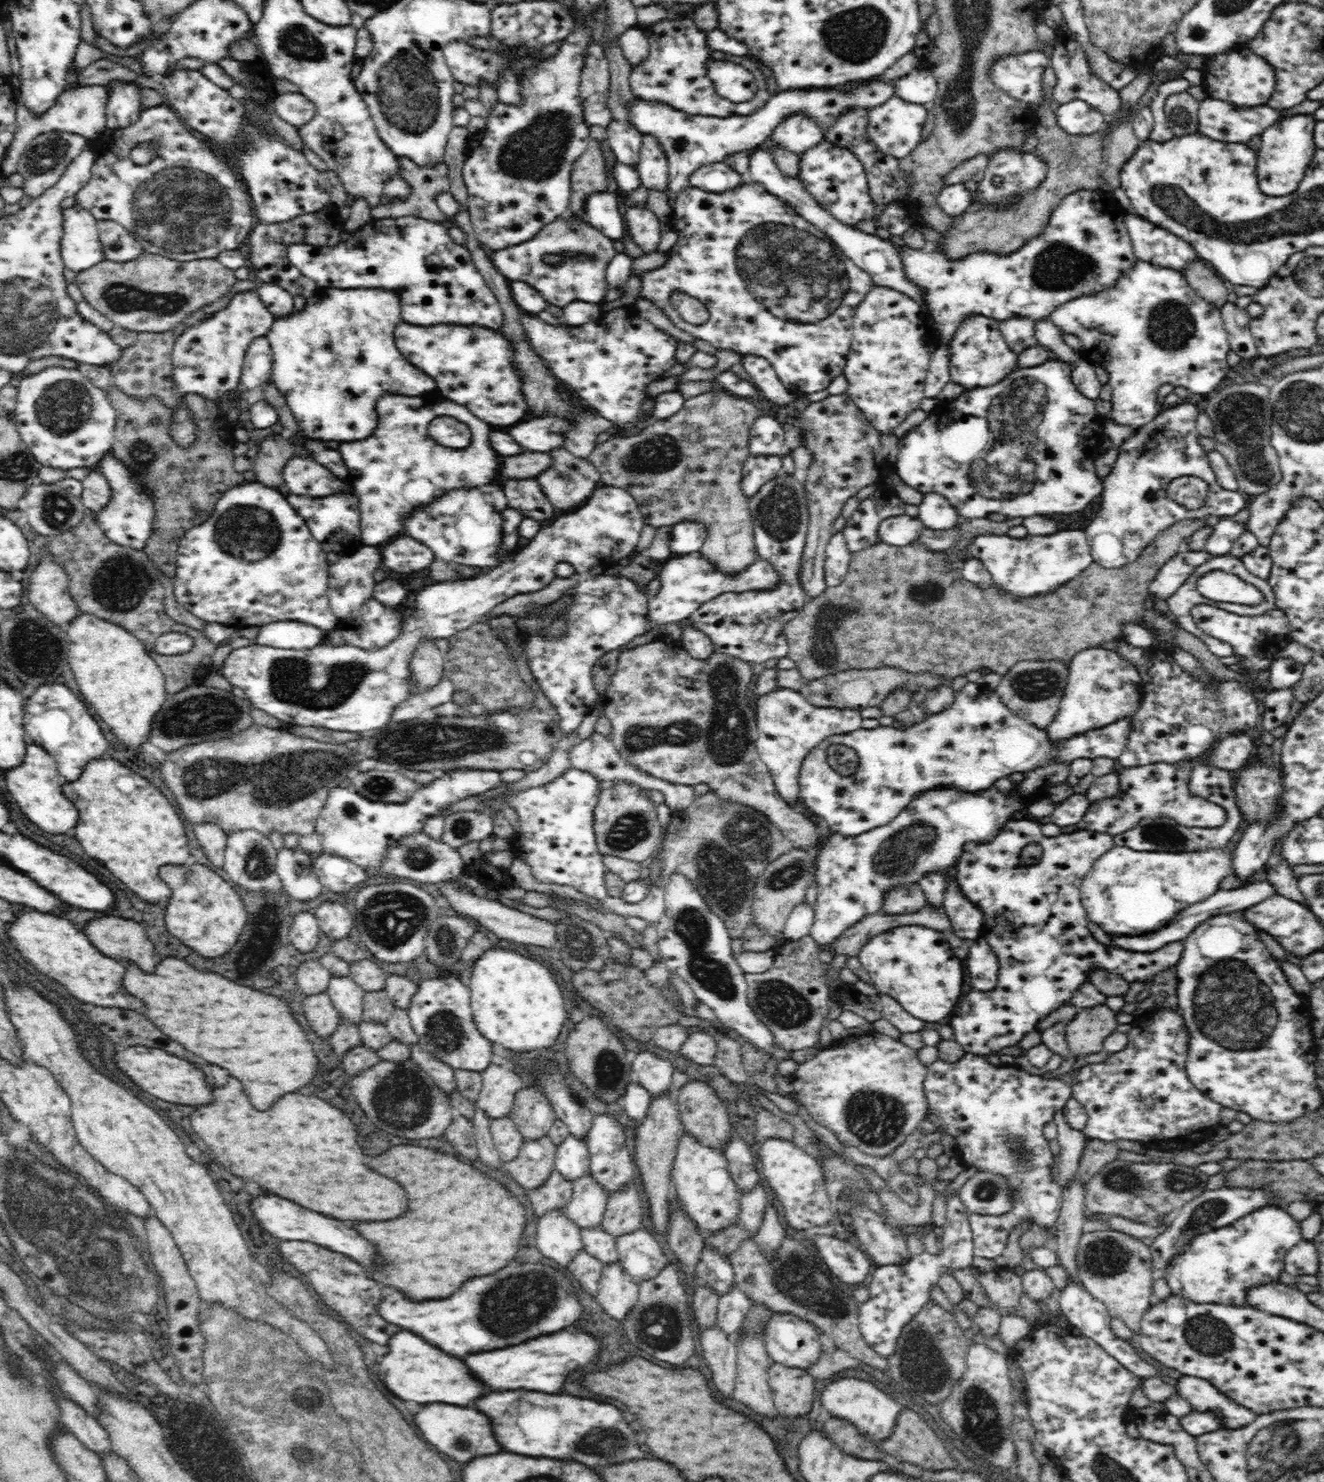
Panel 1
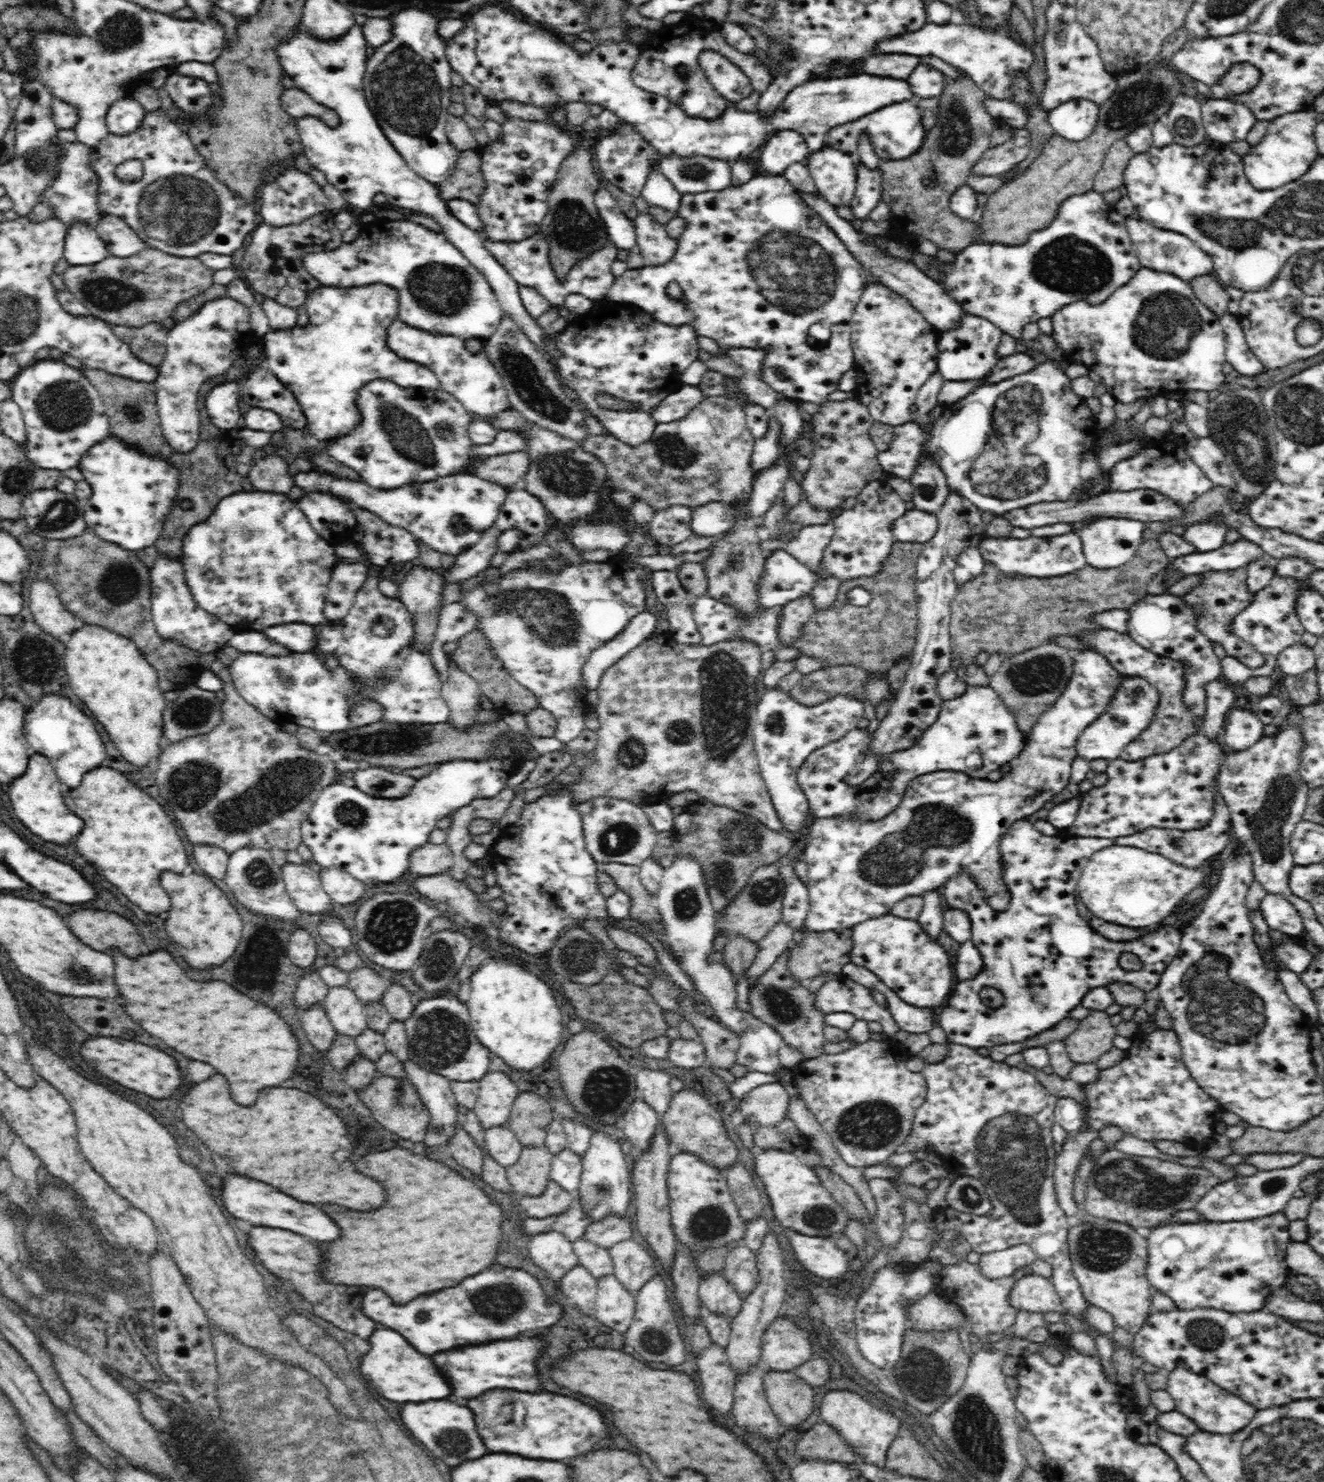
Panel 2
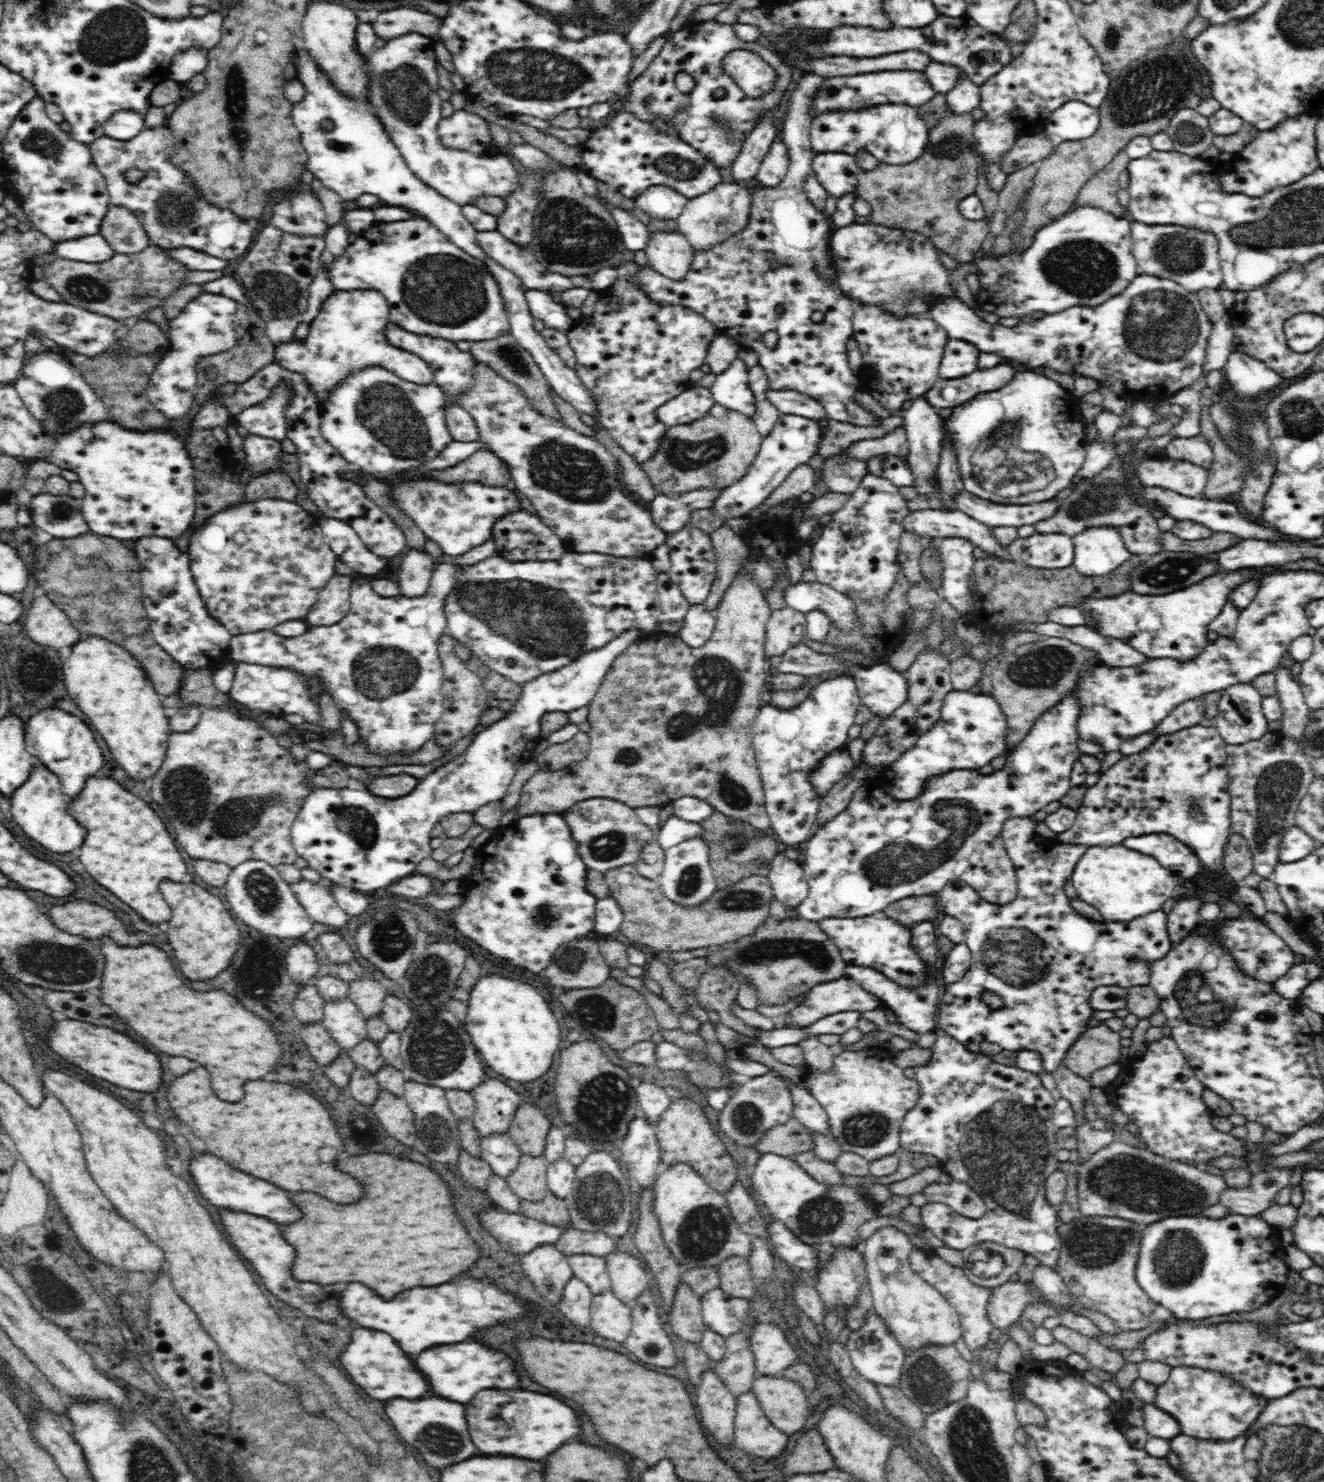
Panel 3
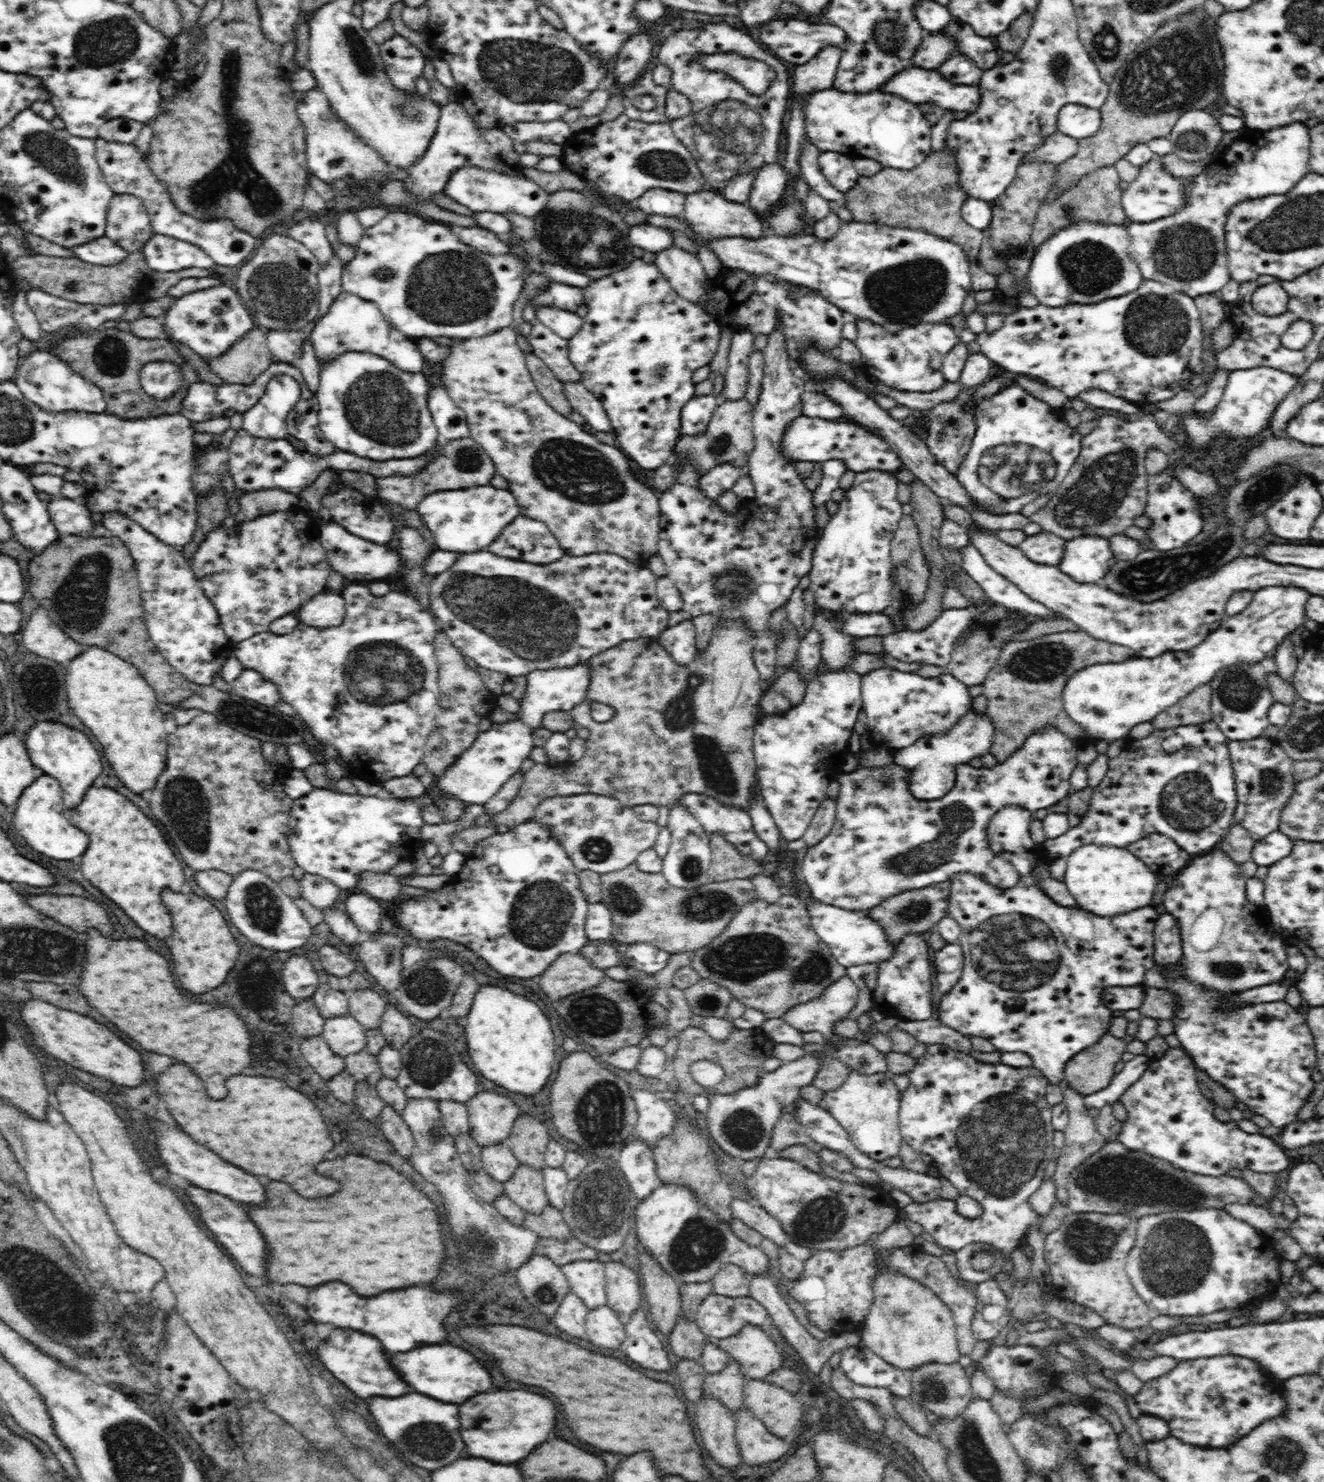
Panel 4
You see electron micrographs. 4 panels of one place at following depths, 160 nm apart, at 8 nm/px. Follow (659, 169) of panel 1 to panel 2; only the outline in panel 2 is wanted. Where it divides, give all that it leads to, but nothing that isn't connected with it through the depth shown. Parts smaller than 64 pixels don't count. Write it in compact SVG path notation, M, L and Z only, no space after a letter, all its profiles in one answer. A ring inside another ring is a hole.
M657 169L650 170L641 196L649 206L659 206L675 213L680 206L681 194L679 190L676 190L676 187Z

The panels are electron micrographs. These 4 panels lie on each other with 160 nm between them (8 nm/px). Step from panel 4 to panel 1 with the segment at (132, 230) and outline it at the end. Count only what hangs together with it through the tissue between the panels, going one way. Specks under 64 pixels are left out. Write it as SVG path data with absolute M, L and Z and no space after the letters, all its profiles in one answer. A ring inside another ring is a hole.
M98 221L99 240L106 261L136 261L146 252L138 239L122 225L114 221Z

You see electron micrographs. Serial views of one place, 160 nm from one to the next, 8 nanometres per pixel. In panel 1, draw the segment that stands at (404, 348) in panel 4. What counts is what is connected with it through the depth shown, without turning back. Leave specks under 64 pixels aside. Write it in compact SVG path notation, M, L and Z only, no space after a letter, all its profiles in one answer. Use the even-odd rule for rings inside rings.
M318 288L316 294L310 296L304 308L301 311L296 309L288 315L275 318L270 330L265 334L269 340L273 352L273 365L271 370L271 381L275 387L282 392L287 400L288 407L298 423L300 429L308 439L329 441L359 441L368 438L376 428L379 416L376 414L376 398L384 396L384 394L402 394L402 396L424 396L431 391L436 390L435 381L428 377L422 370L416 370L411 362L406 362L406 358L402 358L402 354L398 352L398 347L394 344L396 324L402 320L401 306L399 298L394 294L378 294L378 290L322 290Z

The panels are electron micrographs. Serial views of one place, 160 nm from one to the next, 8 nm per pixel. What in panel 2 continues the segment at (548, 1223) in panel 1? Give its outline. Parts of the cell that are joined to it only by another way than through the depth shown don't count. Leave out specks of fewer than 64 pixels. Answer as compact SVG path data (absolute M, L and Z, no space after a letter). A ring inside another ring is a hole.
M559 1232L534 1234L529 1240L529 1254L534 1265L541 1268L546 1276L559 1282L568 1270L578 1265L573 1253L572 1241Z

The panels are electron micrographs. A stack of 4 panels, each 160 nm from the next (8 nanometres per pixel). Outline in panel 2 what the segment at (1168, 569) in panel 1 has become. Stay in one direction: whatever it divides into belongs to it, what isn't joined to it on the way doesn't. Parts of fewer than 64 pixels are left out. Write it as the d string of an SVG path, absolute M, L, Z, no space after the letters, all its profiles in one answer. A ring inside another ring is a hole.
M1239 539L1237 542L1226 543L1222 548L1210 552L1198 552L1179 557L1173 562L1173 570L1179 574L1200 575L1209 571L1230 571L1262 559L1264 549L1250 542Z

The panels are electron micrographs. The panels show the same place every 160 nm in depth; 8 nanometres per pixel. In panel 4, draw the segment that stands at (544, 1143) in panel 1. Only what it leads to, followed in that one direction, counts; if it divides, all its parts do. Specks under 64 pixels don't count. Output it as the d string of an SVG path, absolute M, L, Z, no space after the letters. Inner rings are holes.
M520 1164L512 1178L503 1182L505 1195L526 1213L540 1214L549 1204L542 1169Z

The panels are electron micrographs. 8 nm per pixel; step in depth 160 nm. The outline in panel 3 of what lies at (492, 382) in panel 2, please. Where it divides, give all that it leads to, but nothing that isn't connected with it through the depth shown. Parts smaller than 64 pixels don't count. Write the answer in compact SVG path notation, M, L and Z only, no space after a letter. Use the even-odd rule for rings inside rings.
M391 322L387 324L385 335L390 345L402 348L402 350L408 350L408 352L420 356L424 362L427 362L427 365L432 368L434 384L445 391L451 399L471 387L473 383L473 368L475 362L478 360L475 360L472 354L470 354L470 351L466 350L462 344L457 344L452 341L448 342L446 339L442 340L442 338L414 334ZM458 346L462 346L462 348L458 348Z

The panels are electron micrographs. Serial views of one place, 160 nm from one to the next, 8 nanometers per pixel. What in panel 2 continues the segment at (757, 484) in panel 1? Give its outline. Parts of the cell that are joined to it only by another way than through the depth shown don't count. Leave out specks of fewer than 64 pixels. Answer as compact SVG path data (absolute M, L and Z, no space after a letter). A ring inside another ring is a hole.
M771 415L768 430L763 437L755 439L753 446L752 473L757 477L764 469L769 469L779 457L778 431L781 430L779 420Z

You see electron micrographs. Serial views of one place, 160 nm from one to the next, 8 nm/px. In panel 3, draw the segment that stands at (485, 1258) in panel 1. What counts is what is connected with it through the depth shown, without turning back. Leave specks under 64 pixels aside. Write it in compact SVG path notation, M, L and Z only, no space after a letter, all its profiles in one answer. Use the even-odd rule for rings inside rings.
M392 1154L352 1156L336 1162L336 1166L364 1186L364 1198L340 1206L310 1192L292 1194L304 1218L278 1228L286 1242L296 1248L292 1266L296 1280L364 1282L390 1300L414 1286L444 1284L478 1260L480 1250L456 1218L450 1190L433 1169ZM392 1250L404 1252L392 1254Z

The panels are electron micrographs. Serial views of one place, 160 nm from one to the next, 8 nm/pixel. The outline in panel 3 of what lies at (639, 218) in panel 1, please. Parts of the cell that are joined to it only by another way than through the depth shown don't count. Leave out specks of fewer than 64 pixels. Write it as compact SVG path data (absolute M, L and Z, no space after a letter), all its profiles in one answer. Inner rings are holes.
M650 231L650 242L644 248L649 266L657 273L678 281L686 278L694 250L680 232Z

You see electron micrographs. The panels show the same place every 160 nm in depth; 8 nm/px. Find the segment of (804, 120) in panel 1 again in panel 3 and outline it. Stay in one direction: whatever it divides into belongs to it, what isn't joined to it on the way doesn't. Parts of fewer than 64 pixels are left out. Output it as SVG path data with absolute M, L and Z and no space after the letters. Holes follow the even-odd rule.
M783 141L772 143L760 164L754 184L759 187L778 186L786 176L788 166L790 166L788 146Z

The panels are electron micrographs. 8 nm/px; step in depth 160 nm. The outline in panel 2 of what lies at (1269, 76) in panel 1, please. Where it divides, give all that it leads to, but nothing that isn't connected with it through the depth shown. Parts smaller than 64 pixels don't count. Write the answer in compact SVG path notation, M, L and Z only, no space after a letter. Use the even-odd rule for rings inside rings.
M1239 63L1226 70L1221 80L1211 88L1211 97L1220 100L1234 98L1238 94L1246 94L1254 90L1260 82L1260 71L1252 64Z

